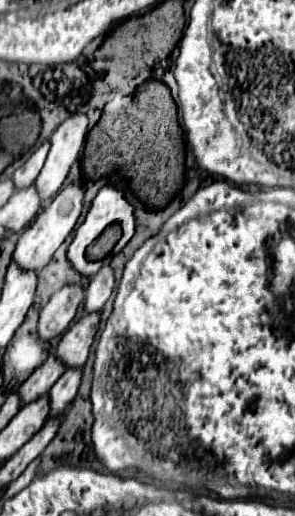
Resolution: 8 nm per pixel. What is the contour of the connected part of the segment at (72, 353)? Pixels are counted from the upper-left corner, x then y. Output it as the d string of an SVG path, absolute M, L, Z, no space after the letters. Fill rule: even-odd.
M101 310L89 312L87 316L81 316L65 332L65 336L57 344L55 352L67 366L83 366L85 364L93 338L99 330L99 320L101 320Z

